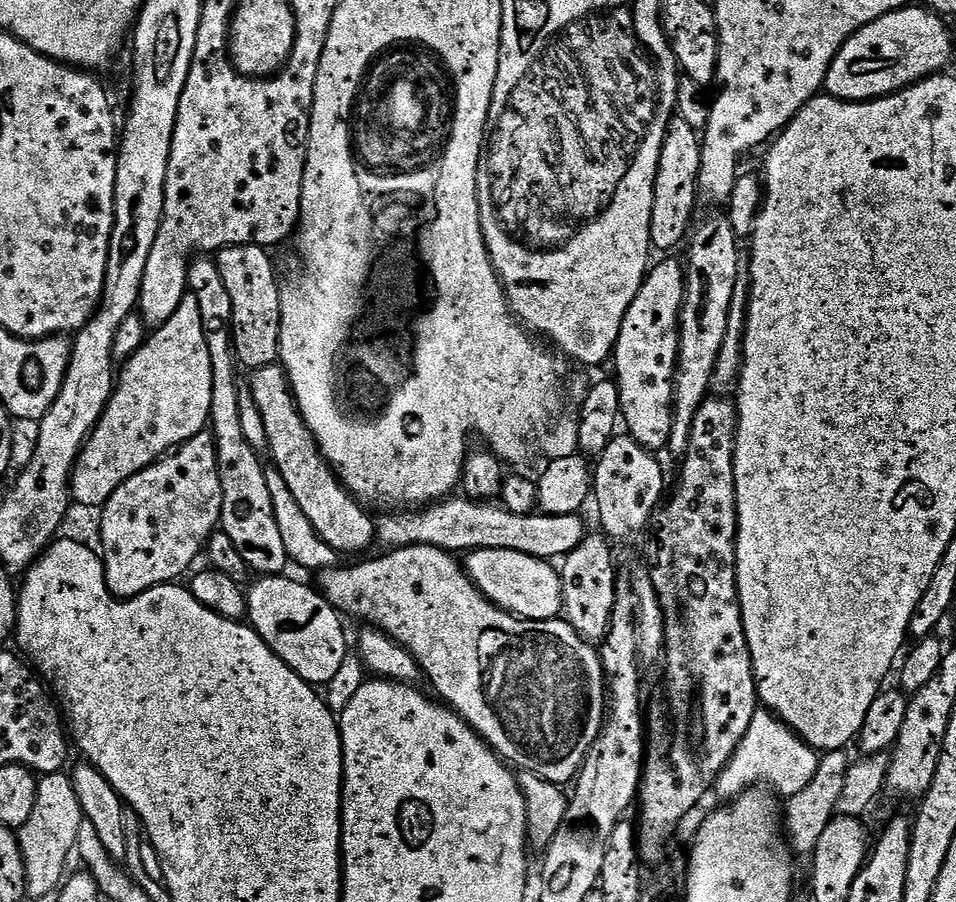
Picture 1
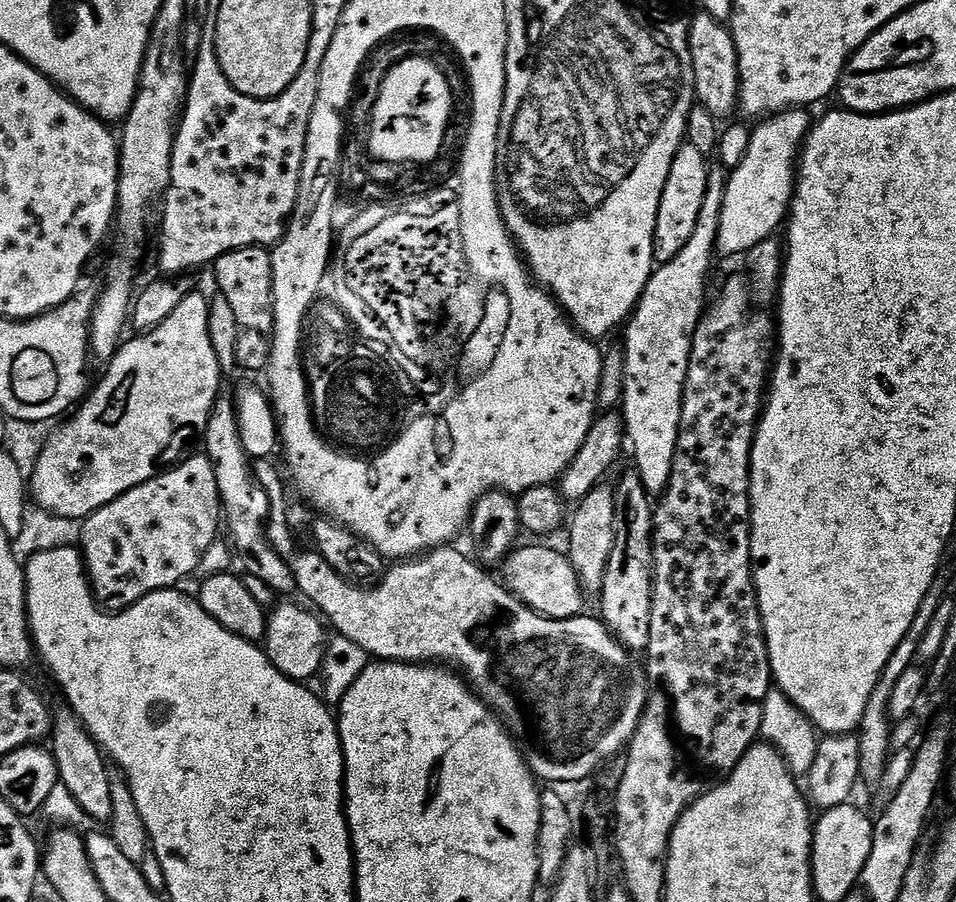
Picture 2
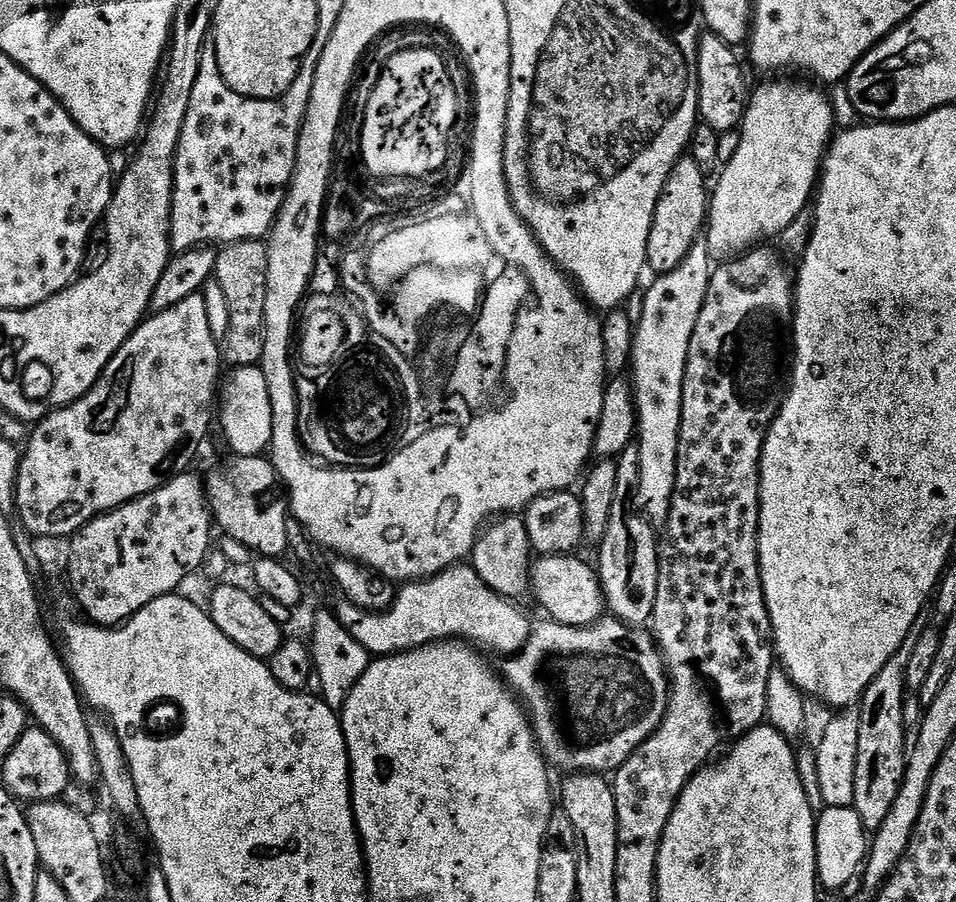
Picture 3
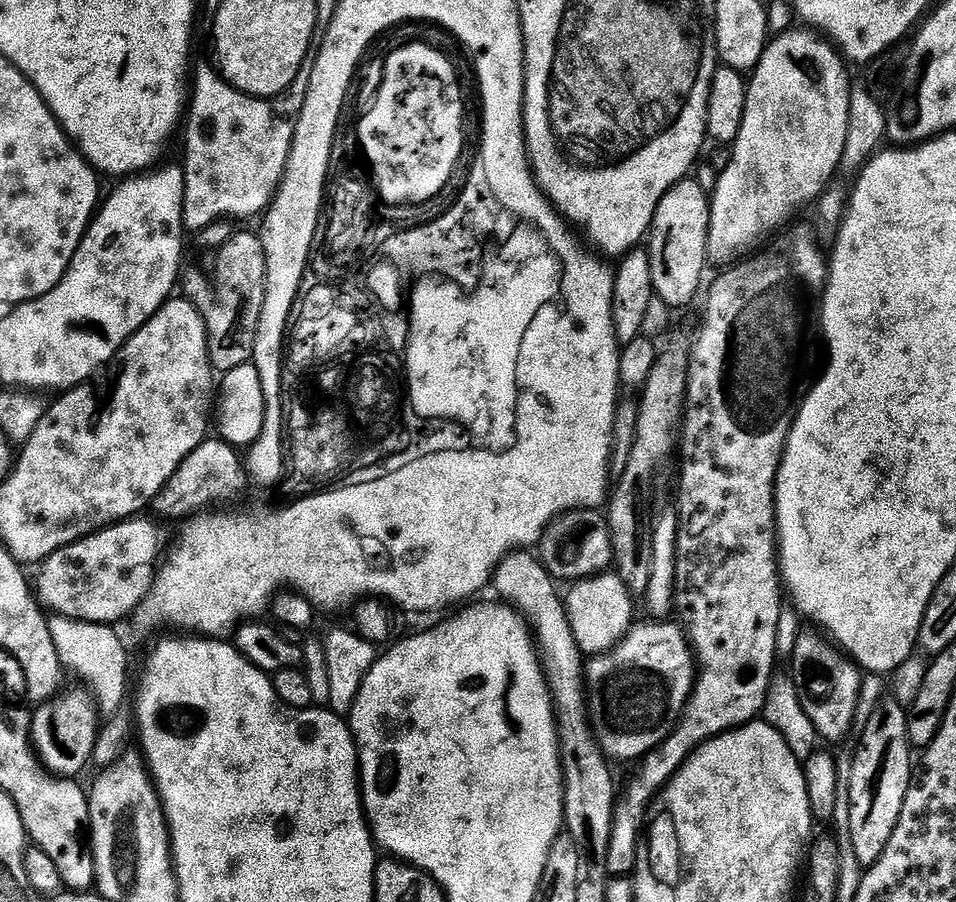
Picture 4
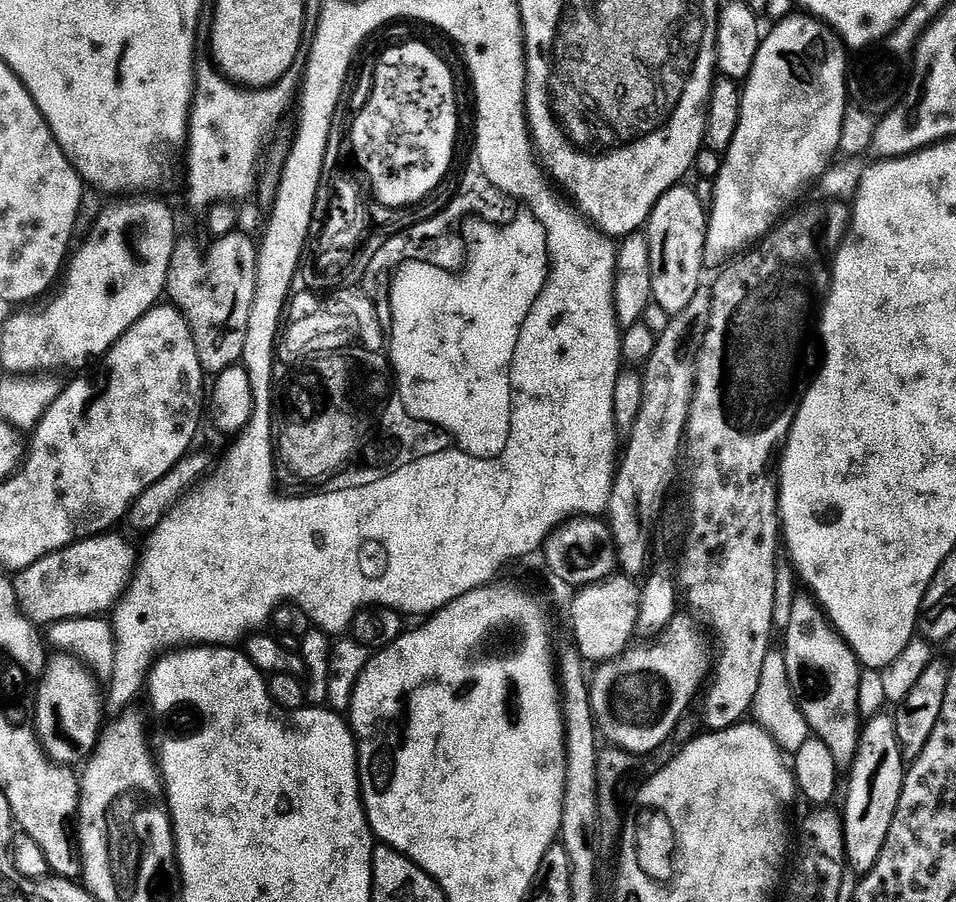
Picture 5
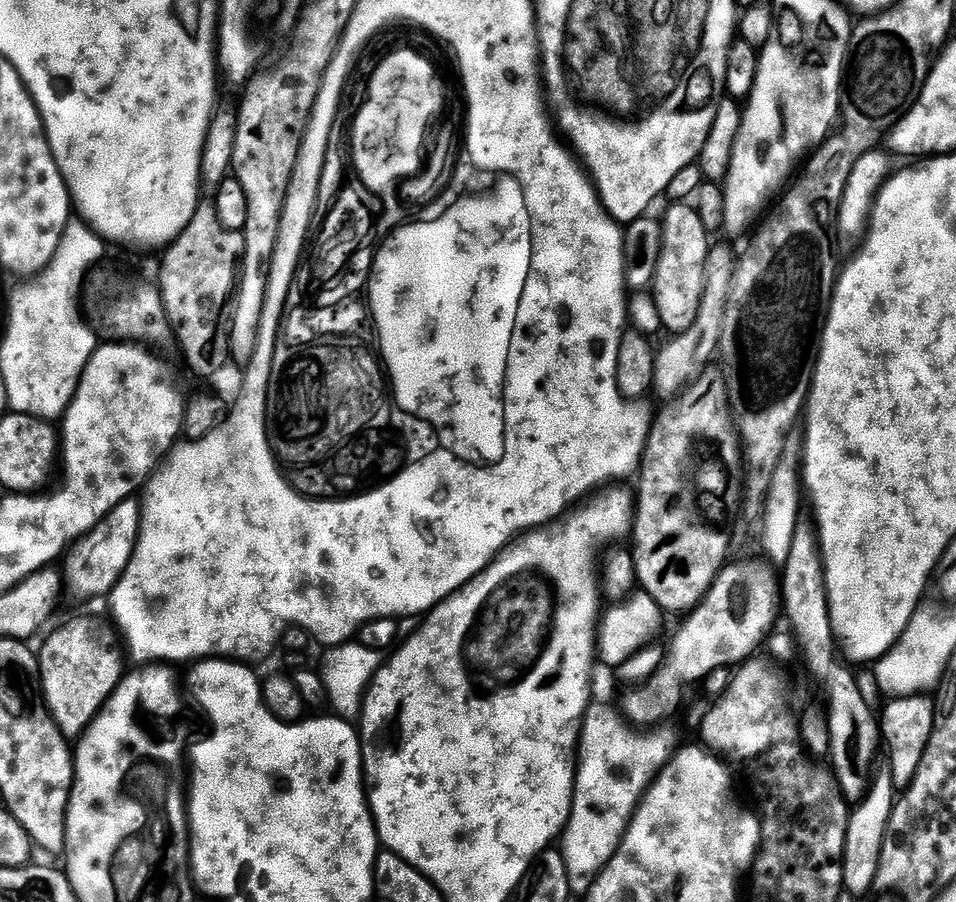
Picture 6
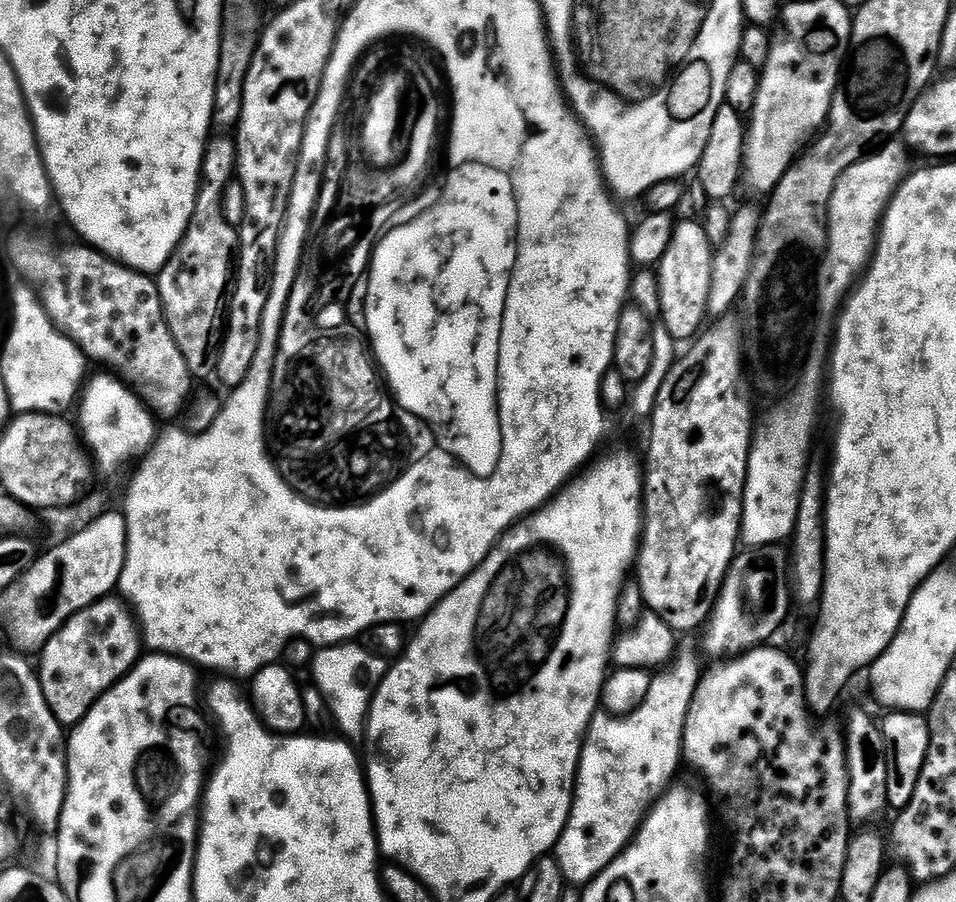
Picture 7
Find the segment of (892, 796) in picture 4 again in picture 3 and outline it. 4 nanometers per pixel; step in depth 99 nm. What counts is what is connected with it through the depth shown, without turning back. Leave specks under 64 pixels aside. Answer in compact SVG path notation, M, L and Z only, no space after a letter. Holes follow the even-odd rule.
M923 612L915 619L914 626L903 640L902 646L875 676L860 700L858 763L855 766L853 809L859 814L865 829L870 832L875 832L885 821L904 780L908 749L906 740L904 744L906 726L903 722L905 674L918 640L931 625L928 615L929 613Z

